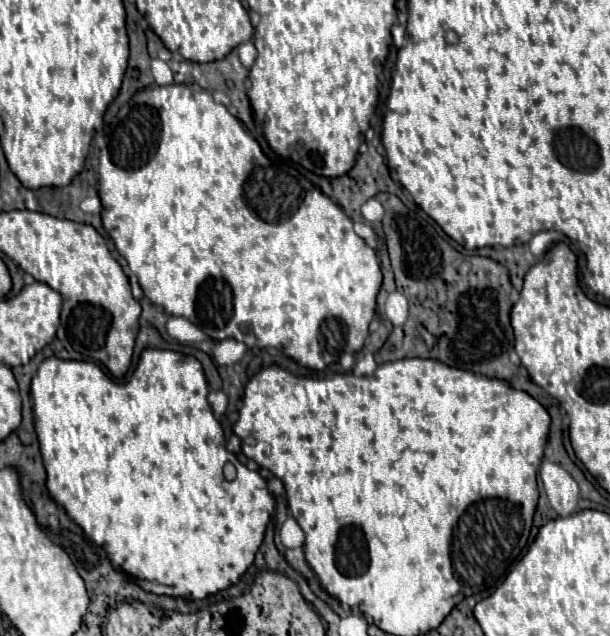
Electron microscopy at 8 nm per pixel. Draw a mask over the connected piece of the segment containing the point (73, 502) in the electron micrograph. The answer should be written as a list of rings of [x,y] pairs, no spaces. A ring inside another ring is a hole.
[[[161,348],[143,350],[141,360],[135,368],[135,374],[127,382],[111,380],[95,362],[61,360],[55,356],[45,358],[37,374],[33,376],[31,398],[33,398],[33,412],[35,412],[35,430],[37,430],[45,470],[47,470],[47,488],[51,490],[51,496],[55,498],[55,502],[63,502],[63,506],[67,506],[67,514],[71,514],[71,518],[75,518],[75,522],[83,526],[85,534],[95,544],[101,544],[107,550],[107,556],[111,558],[111,562],[115,562],[115,566],[119,566],[119,570],[135,576],[141,582],[141,586],[145,586],[145,590],[153,594],[205,598],[209,594],[215,594],[235,584],[237,578],[253,564],[255,552],[263,542],[265,526],[275,508],[275,500],[267,490],[265,478],[257,470],[249,470],[245,464],[241,464],[235,454],[227,452],[223,428],[213,416],[213,410],[207,402],[207,392],[209,392],[207,380],[205,380],[201,362],[197,358],[185,356],[173,350],[161,350]],[[225,462],[237,462],[235,482],[229,482],[223,478]]]

